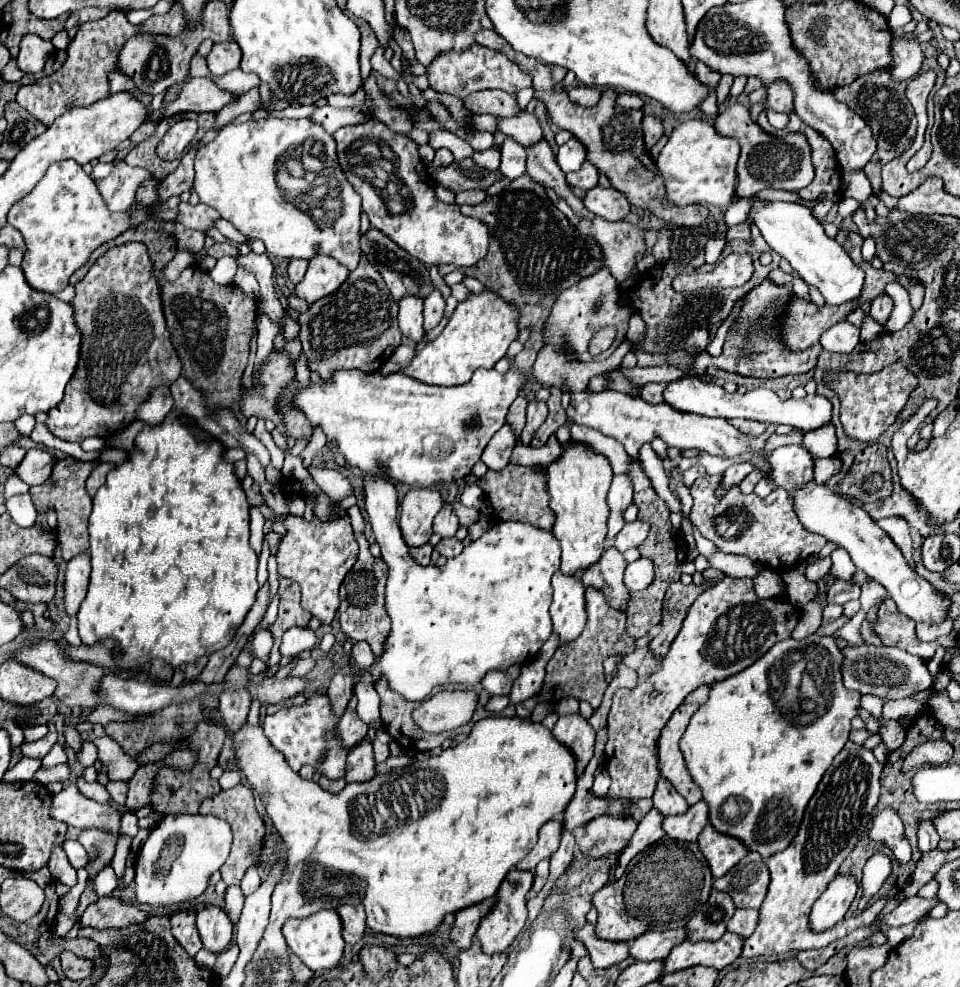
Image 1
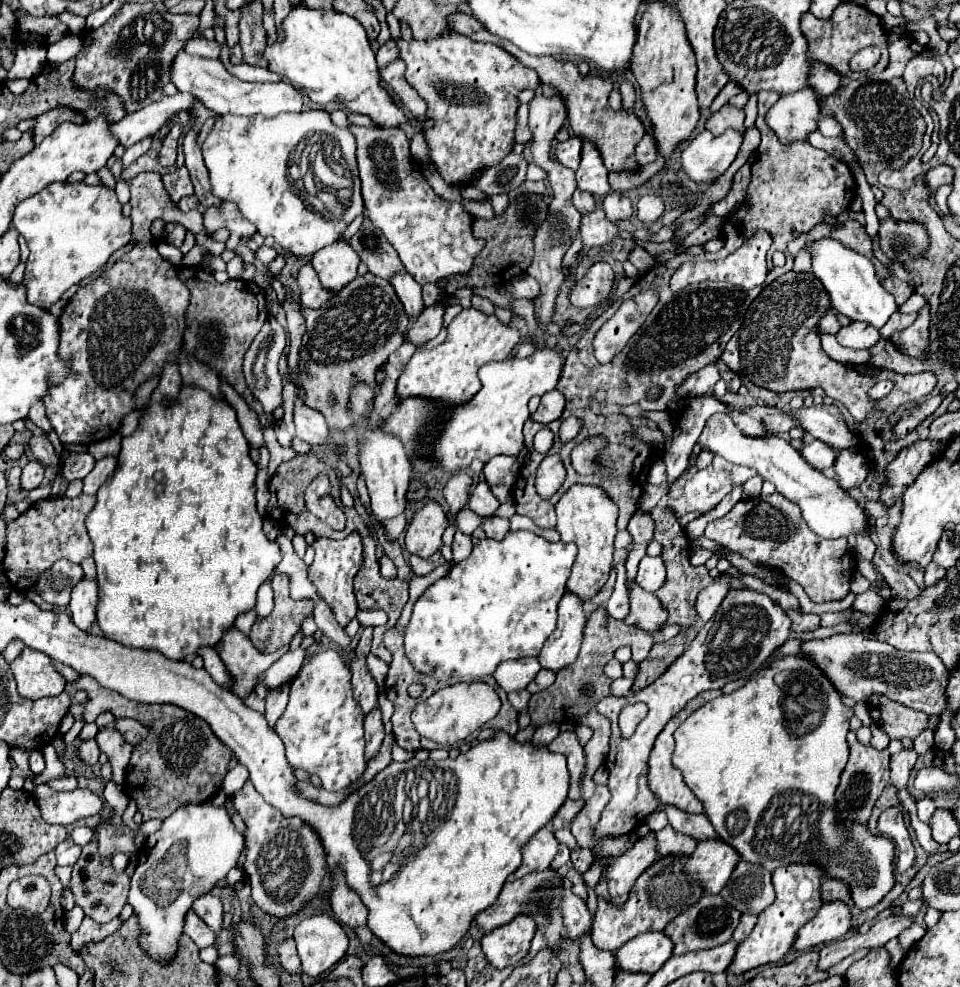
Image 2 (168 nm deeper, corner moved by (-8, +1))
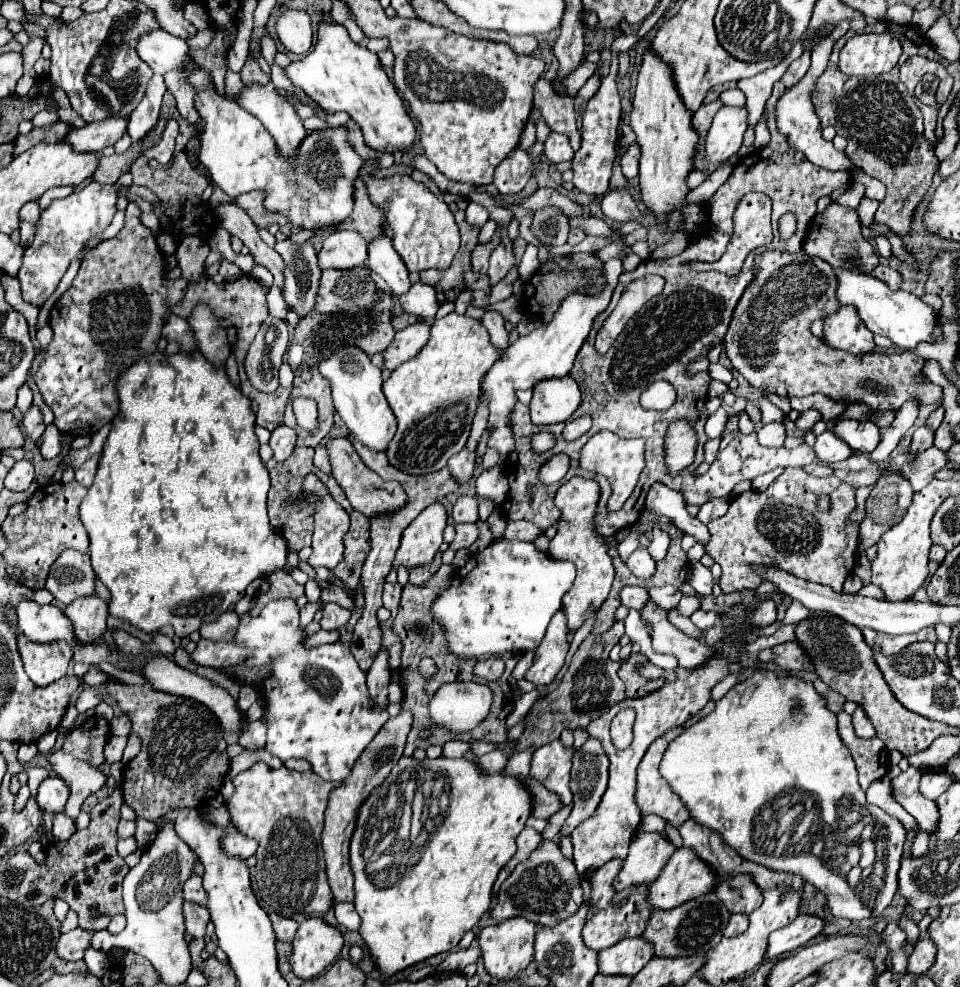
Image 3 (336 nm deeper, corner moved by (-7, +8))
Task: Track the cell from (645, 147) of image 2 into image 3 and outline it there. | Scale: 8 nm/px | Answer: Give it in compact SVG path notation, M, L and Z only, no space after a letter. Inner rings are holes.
M631 145L631 147L621 155L619 165L621 165L621 171L623 171L623 175L625 175L627 181L635 181L635 177L637 177L637 173L639 173L639 157L641 157L641 151L639 151L635 145Z

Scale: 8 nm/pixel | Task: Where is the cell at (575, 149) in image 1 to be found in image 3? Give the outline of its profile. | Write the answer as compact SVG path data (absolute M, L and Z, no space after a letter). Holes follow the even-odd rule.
M549 133L545 139L545 157L551 163L569 161L573 157L573 149L569 145L569 137L561 133Z

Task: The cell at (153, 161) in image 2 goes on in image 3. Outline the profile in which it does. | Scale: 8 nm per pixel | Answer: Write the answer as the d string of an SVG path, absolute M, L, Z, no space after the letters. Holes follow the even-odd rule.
M145 141L135 145L129 153L113 154L111 156L101 155L97 169L93 173L93 181L97 183L115 183L125 171L129 171L137 155L145 149Z

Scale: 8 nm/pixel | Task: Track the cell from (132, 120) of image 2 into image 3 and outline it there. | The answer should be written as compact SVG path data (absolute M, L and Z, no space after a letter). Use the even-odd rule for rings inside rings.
M107 117L103 121L87 123L81 129L71 129L63 141L73 147L77 153L99 153L101 149L115 145L117 139L127 131L127 119L123 117Z

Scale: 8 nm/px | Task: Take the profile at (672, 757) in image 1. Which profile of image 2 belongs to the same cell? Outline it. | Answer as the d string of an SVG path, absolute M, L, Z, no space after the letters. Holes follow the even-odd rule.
M706 690L706 692L702 692L700 696L696 696L694 700L690 700L668 724L666 724L666 728L664 728L664 732L660 732L658 734L658 738L656 738L656 744L654 744L654 750L652 750L652 754L650 754L650 762L648 762L648 766L650 766L650 770L648 770L648 784L650 784L650 788L652 788L652 792L660 798L660 802L662 804L676 804L678 808L682 808L682 810L686 810L686 812L694 812L694 814L698 814L698 812L704 812L704 806L702 806L702 802L694 796L694 792L684 784L684 778L682 778L682 772L678 772L678 768L672 764L672 754L674 754L674 744L676 744L676 740L674 740L674 732L676 732L676 728L692 714L692 712L696 712L700 706L704 706L704 704L708 704L710 700L714 700L714 698L718 698L722 692L720 690Z

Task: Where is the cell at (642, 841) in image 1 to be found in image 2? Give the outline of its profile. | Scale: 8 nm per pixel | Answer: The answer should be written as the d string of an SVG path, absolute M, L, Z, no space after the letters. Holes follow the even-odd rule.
M648 832L646 836L638 838L628 852L618 856L608 866L610 900L616 906L626 902L634 880L656 860L656 856L658 856L656 854L656 834Z

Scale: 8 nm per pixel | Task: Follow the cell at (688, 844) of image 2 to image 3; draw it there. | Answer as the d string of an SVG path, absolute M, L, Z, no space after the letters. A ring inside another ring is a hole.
M637 831L633 835L629 855L613 881L613 889L623 891L633 885L649 885L673 851L675 847L671 845L671 841L663 839L659 833Z

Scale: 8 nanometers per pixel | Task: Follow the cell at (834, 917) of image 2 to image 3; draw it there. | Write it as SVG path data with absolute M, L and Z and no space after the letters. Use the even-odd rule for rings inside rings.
M797 917L793 923L789 923L783 929L777 929L769 937L769 945L765 951L765 957L777 959L783 953L797 951L799 947L807 945L809 939L815 939L823 929L823 921L819 917Z

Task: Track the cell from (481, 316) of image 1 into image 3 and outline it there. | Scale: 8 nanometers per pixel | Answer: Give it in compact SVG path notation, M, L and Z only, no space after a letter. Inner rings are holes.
M451 313L443 319L437 319L431 325L431 337L427 345L405 365L399 365L387 381L383 381L383 393L387 397L389 407L393 409L397 417L397 433L387 449L389 465L395 469L409 473L409 475L427 475L433 471L439 471L447 465L449 457L465 447L471 423L475 417L475 409L481 397L481 383L489 367L499 359L499 353L493 349L489 341L487 329L477 319L469 319L465 315Z

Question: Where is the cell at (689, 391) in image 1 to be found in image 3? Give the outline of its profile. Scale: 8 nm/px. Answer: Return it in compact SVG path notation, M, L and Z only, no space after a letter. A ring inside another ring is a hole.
M839 421L833 431L853 449L871 453L879 445L879 427L871 421Z

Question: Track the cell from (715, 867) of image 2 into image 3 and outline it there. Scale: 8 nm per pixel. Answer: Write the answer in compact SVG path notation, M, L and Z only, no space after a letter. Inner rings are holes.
M679 847L667 859L659 877L649 885L647 903L657 911L667 911L667 909L679 907L695 897L701 897L701 895L709 893L711 889L713 889L713 873L709 873L709 869L705 869L705 865L701 865L701 861L697 861L697 857L693 857L693 853L689 853L689 849Z

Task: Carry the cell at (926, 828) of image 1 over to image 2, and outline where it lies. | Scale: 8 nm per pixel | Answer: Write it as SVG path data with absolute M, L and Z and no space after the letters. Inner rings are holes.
M924 798L924 800L918 802L918 818L920 818L924 824L930 822L930 818L932 818L934 812L936 812L936 806L934 806L934 802L932 802L930 798Z

